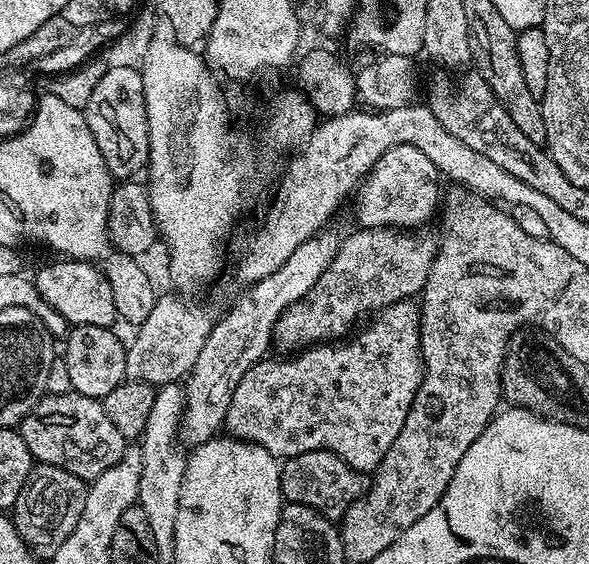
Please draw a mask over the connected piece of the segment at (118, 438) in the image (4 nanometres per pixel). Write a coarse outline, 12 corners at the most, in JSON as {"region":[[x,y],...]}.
{"region":[[46,393],[19,427],[31,456],[86,480],[127,439],[96,398]]}

